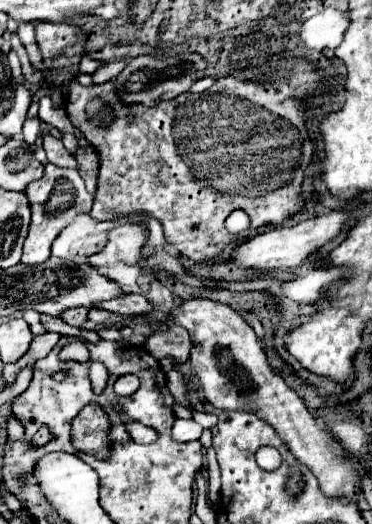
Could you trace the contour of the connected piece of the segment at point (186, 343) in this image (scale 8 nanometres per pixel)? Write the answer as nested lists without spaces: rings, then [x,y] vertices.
[[[170,325],[168,333],[160,333],[160,331],[152,331],[150,339],[144,345],[154,357],[162,359],[162,357],[170,357],[176,361],[186,361],[192,349],[190,343],[190,335],[184,327],[174,327]]]

